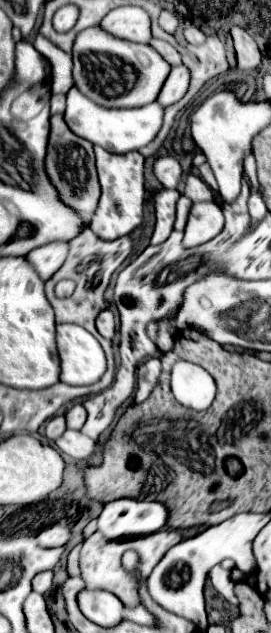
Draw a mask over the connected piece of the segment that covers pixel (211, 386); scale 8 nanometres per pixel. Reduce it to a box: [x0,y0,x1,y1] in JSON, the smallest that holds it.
[170,361,216,410]

